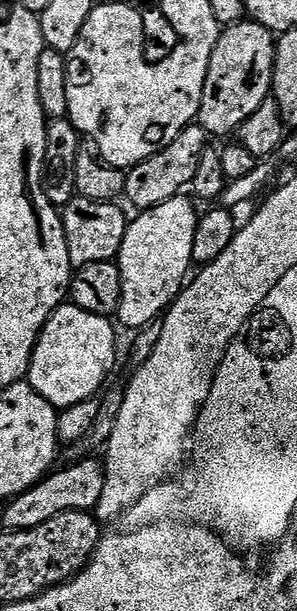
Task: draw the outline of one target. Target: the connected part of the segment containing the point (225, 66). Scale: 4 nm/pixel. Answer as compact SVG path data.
M245 18L239 24L229 24L223 29L214 46L214 54L210 54L210 66L206 70L206 82L202 90L202 102L198 123L205 129L209 137L228 136L235 133L272 96L272 75L276 61L277 37L266 26L257 24L251 18Z

